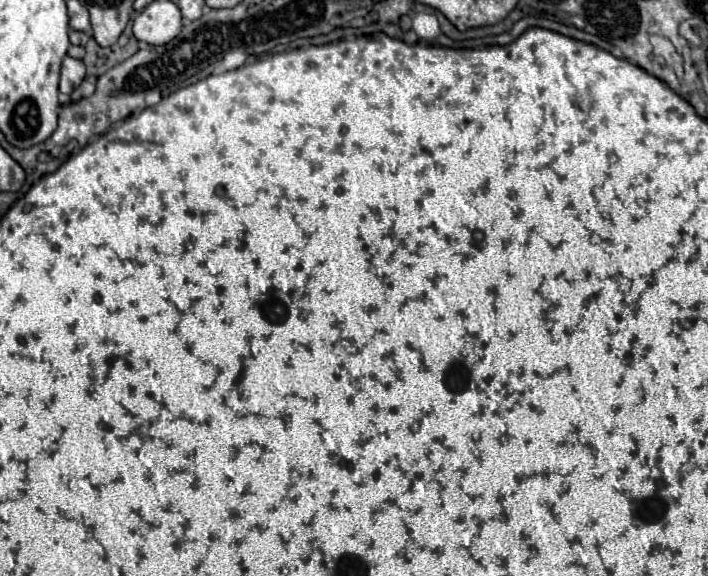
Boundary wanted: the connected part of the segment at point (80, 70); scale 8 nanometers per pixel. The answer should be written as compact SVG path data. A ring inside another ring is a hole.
M66 56L62 62L62 74L60 74L60 92L62 94L72 94L72 90L86 78L86 68L84 62L72 56Z

